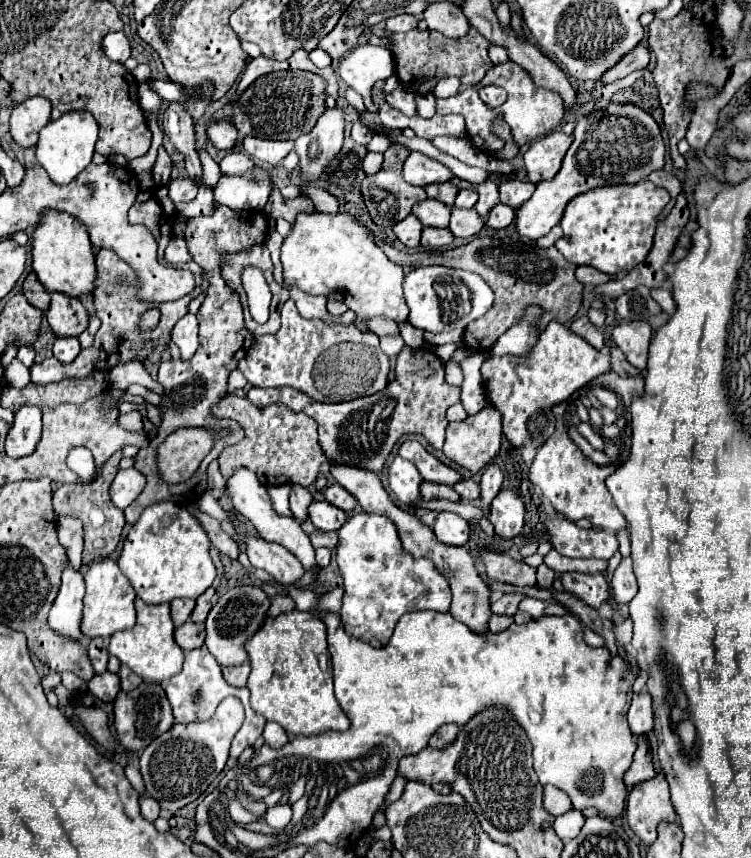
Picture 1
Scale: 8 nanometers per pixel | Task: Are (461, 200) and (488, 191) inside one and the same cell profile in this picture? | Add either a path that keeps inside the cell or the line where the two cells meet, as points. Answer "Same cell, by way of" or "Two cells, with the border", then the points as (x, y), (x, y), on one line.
Two cells, with the border (459, 190), (466, 188), (473, 189), (478, 192), (479, 199), (476, 205), (474, 205), (474, 208)

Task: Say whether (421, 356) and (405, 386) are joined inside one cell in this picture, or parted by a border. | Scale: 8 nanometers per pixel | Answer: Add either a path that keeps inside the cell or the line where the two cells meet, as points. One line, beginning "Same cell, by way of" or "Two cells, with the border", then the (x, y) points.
Same cell, by way of (407, 367)

